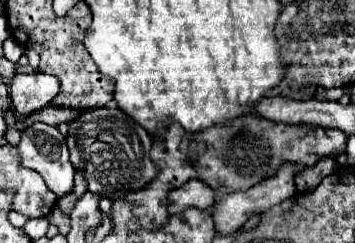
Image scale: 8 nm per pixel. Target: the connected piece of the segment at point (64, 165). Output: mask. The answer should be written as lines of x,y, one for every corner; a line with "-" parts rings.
32,122
30,126
26,126
22,132
22,140
20,144
16,146
18,148
18,154
20,154
20,160
22,160
22,166
26,168
34,168
36,172
40,172
40,176
44,178
44,182
48,184
48,188
62,196
66,192
72,190
74,186
74,166
70,164
68,160
68,148
66,148
66,140
64,136
58,132
58,128
54,126
48,126
44,122

